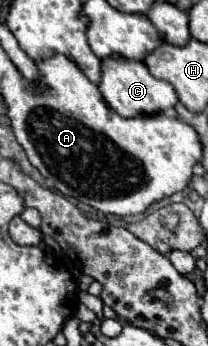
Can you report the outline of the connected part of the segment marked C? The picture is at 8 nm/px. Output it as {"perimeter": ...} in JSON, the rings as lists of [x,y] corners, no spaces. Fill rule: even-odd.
{"perimeter":[[[109,55],[101,61],[101,81],[99,91],[103,99],[109,103],[111,109],[115,109],[121,117],[135,117],[135,115],[153,115],[167,109],[173,109],[177,103],[175,89],[163,81],[155,79],[147,67],[141,61],[125,59],[121,55]]]}

